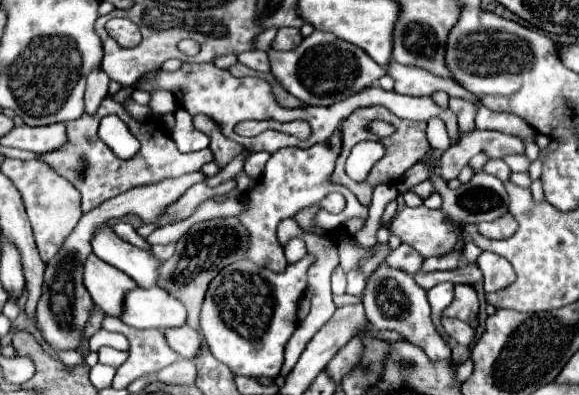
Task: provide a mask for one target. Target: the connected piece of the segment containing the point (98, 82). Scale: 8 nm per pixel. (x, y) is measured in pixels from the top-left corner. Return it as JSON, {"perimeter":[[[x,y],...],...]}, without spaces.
{"perimeter":[[[94,68],[88,74],[88,86],[86,86],[86,96],[84,96],[88,114],[92,114],[92,110],[98,110],[100,102],[108,94],[108,84],[110,84],[110,78],[102,68]]]}

